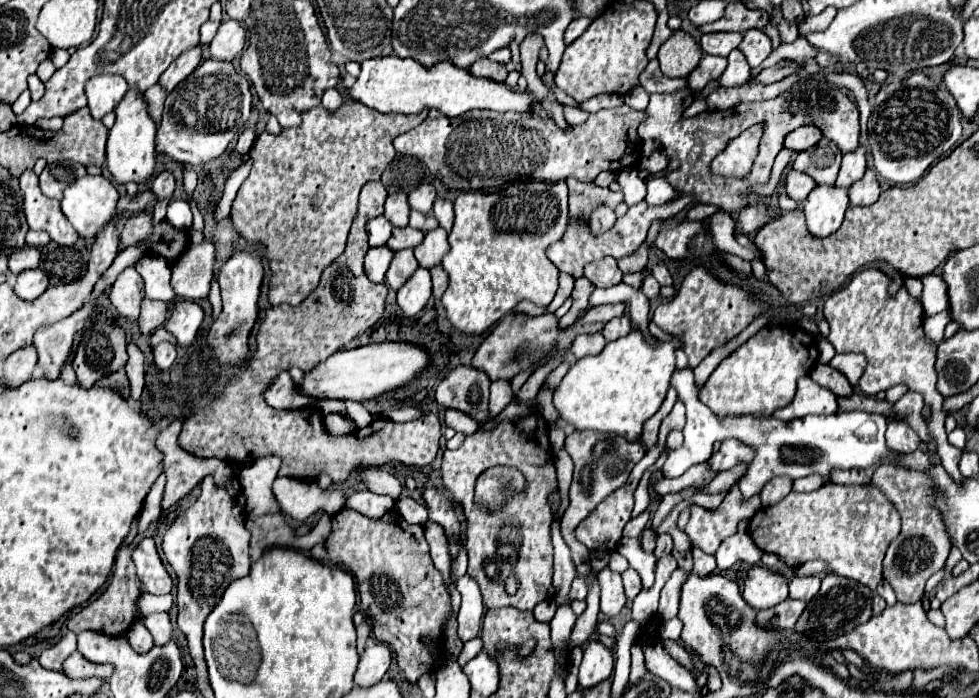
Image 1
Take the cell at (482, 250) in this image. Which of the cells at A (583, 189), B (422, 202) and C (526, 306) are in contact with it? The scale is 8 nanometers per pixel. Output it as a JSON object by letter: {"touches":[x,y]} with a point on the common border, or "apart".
{"A":{"touches":[568,199]},"B":"apart","C":{"touches":[531,302]}}

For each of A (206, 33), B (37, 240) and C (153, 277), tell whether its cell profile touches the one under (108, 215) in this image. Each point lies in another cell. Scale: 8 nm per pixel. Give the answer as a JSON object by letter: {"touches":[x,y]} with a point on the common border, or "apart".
{"A":"apart","B":"apart","C":"apart"}

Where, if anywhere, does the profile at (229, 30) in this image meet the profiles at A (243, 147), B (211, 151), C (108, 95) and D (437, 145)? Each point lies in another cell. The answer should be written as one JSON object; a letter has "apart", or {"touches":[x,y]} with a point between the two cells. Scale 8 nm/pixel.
{"A":"apart","B":{"touches":[220,60]},"C":"apart","D":"apart"}

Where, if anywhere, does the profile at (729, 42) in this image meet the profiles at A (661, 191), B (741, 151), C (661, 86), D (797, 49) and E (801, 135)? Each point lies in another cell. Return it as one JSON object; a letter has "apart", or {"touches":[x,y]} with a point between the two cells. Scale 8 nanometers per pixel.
{"A":"apart","B":"apart","C":"apart","D":"apart","E":"apart"}

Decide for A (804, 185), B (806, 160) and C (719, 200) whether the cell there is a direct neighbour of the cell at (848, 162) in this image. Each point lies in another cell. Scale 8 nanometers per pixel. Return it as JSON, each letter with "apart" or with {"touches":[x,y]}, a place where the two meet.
{"A":"apart","B":{"touches":[838,170]},"C":{"touches":[852,150]}}

